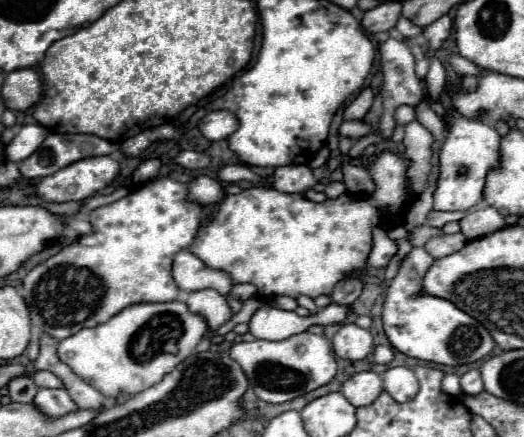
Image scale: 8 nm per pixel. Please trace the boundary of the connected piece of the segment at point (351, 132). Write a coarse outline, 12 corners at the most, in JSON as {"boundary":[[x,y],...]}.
{"boundary":[[345,120],[339,128],[341,136],[355,142],[371,132],[365,120]]}

